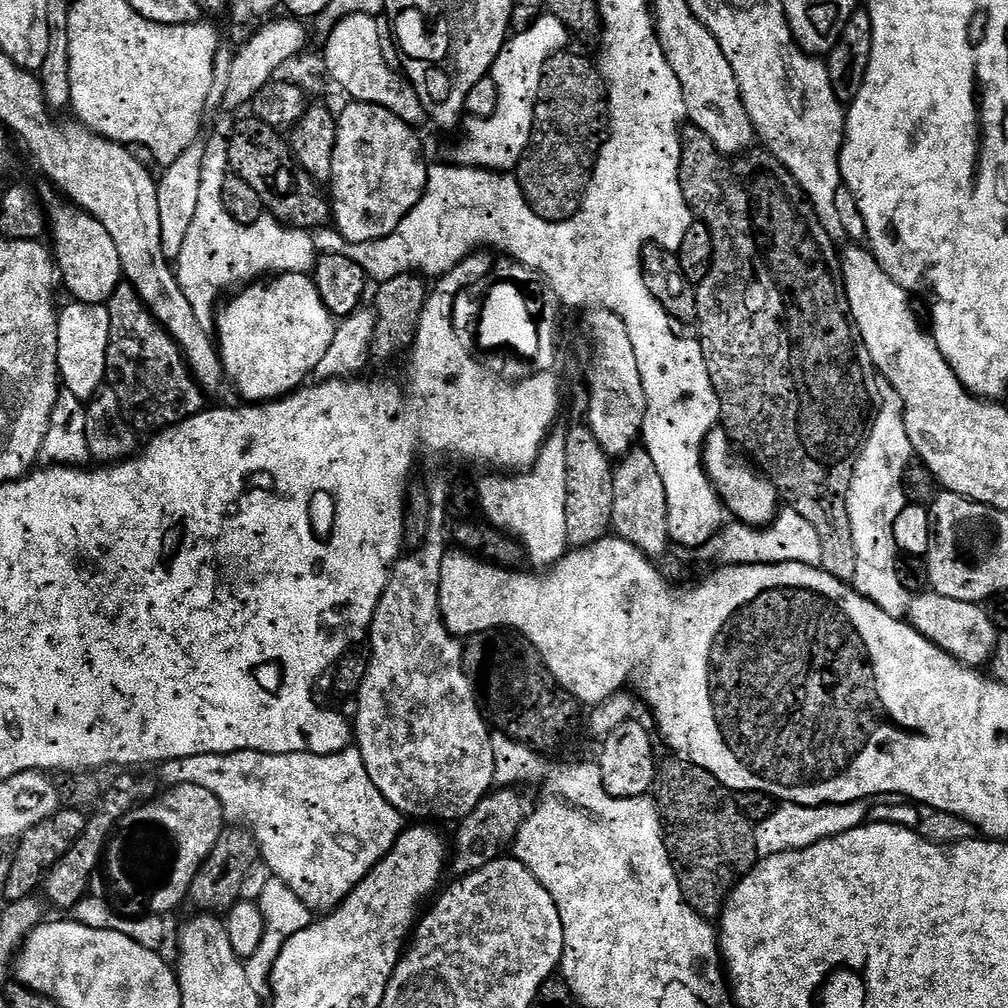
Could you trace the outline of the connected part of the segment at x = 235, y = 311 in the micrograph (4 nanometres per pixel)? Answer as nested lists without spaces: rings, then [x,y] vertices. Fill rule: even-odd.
[[[285,272],[275,278],[264,278],[241,287],[232,298],[218,312],[218,347],[225,377],[248,402],[278,400],[289,392],[297,391],[307,381],[304,379],[315,373],[318,361],[326,354],[334,338],[337,325],[326,306],[322,306],[322,298],[318,298],[311,275]]]

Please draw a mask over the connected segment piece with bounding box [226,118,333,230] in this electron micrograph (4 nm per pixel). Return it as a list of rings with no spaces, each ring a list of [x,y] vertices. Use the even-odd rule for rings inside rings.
[[[255,118],[240,120],[236,124],[236,129],[232,132],[232,137],[227,137],[229,150],[229,169],[235,175],[241,176],[245,182],[262,198],[264,211],[269,216],[280,220],[282,224],[293,228],[302,228],[305,230],[315,230],[323,228],[333,219],[333,211],[330,207],[330,200],[327,195],[322,193],[321,185],[312,179],[306,170],[300,168],[300,163],[292,156],[292,150],[287,139],[284,140],[277,129],[271,128],[266,122]]]

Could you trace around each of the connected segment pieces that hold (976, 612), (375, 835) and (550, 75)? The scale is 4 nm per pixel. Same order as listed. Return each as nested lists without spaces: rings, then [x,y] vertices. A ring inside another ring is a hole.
[[[925,590],[921,596],[918,594],[912,596],[912,605],[908,607],[906,619],[927,640],[934,642],[939,648],[946,650],[946,654],[950,654],[955,660],[961,660],[969,668],[979,669],[981,666],[987,665],[992,659],[992,651],[996,648],[998,629],[994,626],[994,622],[990,622],[987,611],[980,604],[958,602],[958,598],[946,598],[937,592]]]
[[[355,746],[344,748],[341,752],[332,752],[336,750],[328,750],[325,756],[321,754],[313,754],[311,752],[295,752],[294,754],[266,754],[265,752],[251,752],[250,750],[242,750],[241,752],[231,752],[230,754],[206,754],[205,756],[191,756],[185,760],[168,760],[159,767],[159,781],[165,787],[176,787],[180,784],[189,784],[190,786],[202,786],[202,790],[210,790],[210,794],[214,794],[214,798],[218,798],[218,802],[224,811],[224,819],[229,825],[247,828],[252,833],[252,837],[256,840],[258,856],[262,863],[268,868],[269,873],[275,879],[286,882],[286,886],[290,886],[290,890],[294,890],[294,894],[298,894],[298,898],[302,898],[302,902],[308,908],[312,909],[316,914],[327,914],[332,909],[337,908],[342,901],[358,886],[358,882],[362,882],[362,878],[366,878],[366,874],[370,874],[370,870],[384,857],[386,853],[394,846],[394,842],[400,837],[401,832],[406,827],[406,817],[404,813],[399,812],[394,806],[390,806],[390,802],[386,802],[386,798],[382,798],[382,790],[378,790],[378,786],[374,786],[374,782],[370,782],[370,774],[366,774],[366,766],[360,757],[360,750]],[[260,788],[260,801],[256,801],[256,791]]]
[[[573,50],[556,52],[540,71],[540,89],[534,110],[533,130],[524,156],[514,169],[522,194],[538,216],[557,224],[576,215],[588,184],[596,171],[596,157],[600,155],[602,137],[609,131],[608,88],[600,76],[599,67]]]

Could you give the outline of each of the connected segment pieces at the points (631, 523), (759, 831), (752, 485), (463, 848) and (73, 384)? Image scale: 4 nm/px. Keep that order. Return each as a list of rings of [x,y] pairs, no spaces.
[[[642,446],[619,457],[612,473],[614,482],[614,510],[612,532],[620,539],[630,542],[642,555],[649,558],[669,555],[668,511],[666,510],[666,486],[658,475],[654,458]]]
[[[856,800],[852,804],[823,804],[822,806],[781,803],[776,811],[770,814],[770,818],[766,818],[766,822],[755,825],[756,855],[763,858],[783,852],[802,850],[826,838],[846,834],[846,830],[859,828],[867,821],[868,809],[869,805],[863,800]]]
[[[723,427],[713,428],[711,434],[704,437],[704,469],[710,482],[716,487],[716,492],[724,501],[725,509],[731,515],[733,512],[736,515],[733,517],[739,523],[752,525],[755,529],[763,529],[776,519],[782,504],[780,493],[776,491],[767,476],[758,474],[757,469],[747,459],[744,461],[739,458],[744,459],[734,451]]]
[[[515,787],[489,792],[482,802],[478,802],[478,806],[474,806],[472,813],[455,825],[456,841],[450,844],[450,868],[457,872],[457,877],[463,878],[482,870],[482,866],[501,859],[511,849],[518,830],[522,830],[534,807],[533,801],[528,801],[520,792],[523,791]]]
[[[68,302],[59,309],[58,322],[58,370],[63,391],[85,402],[105,387],[106,350],[110,334],[110,314],[107,304],[81,304]]]

